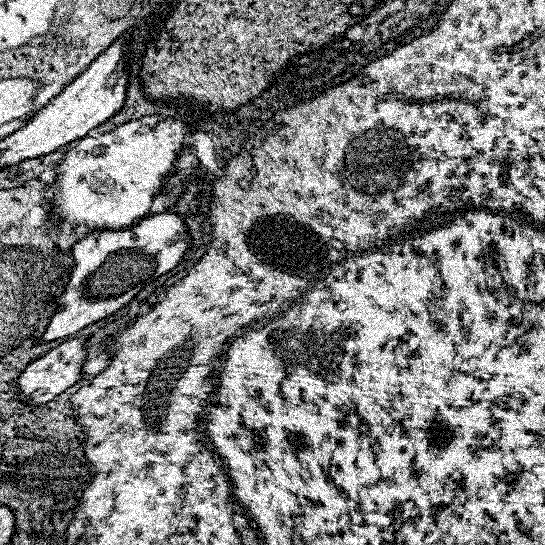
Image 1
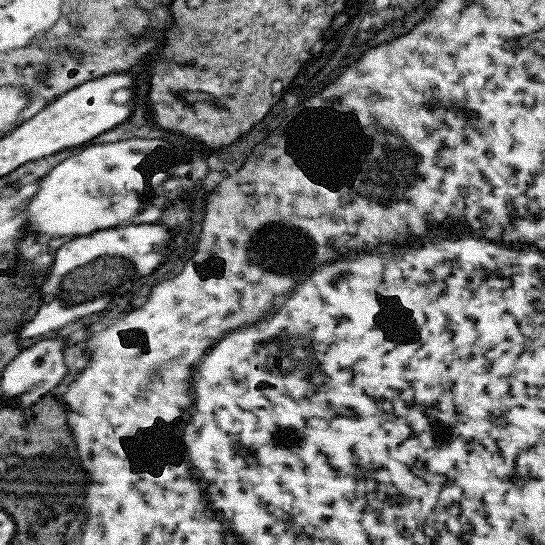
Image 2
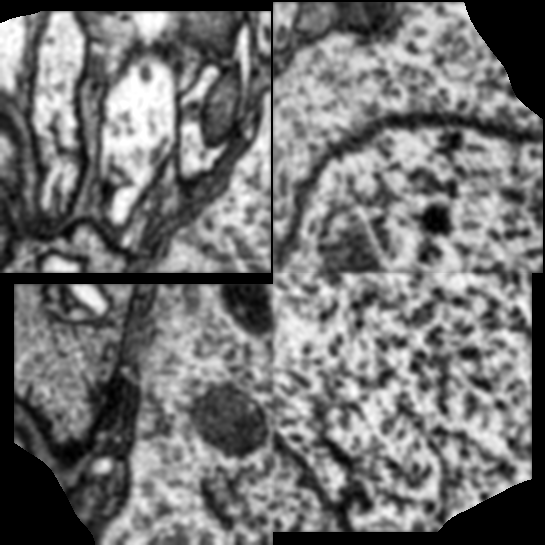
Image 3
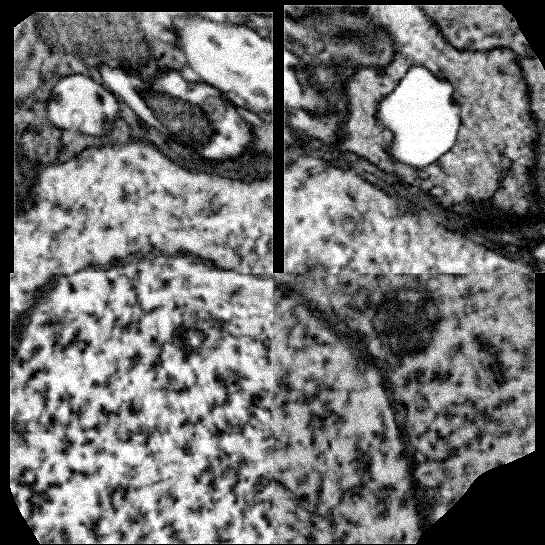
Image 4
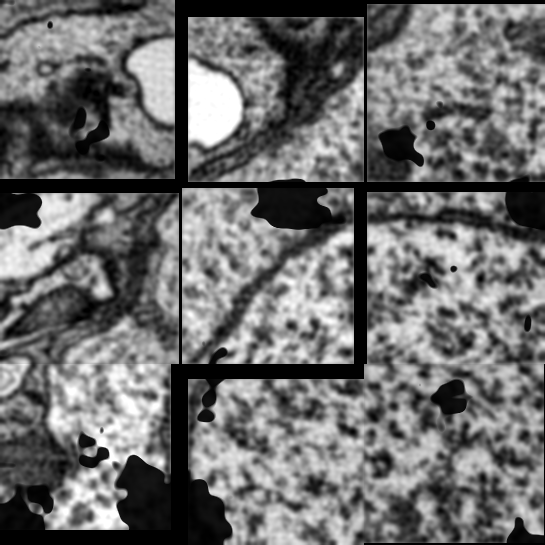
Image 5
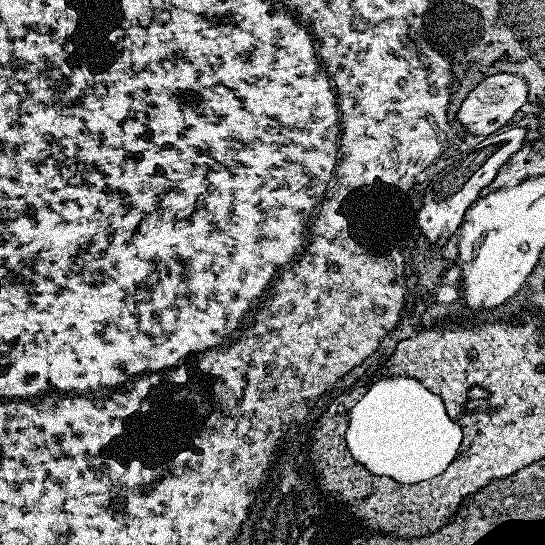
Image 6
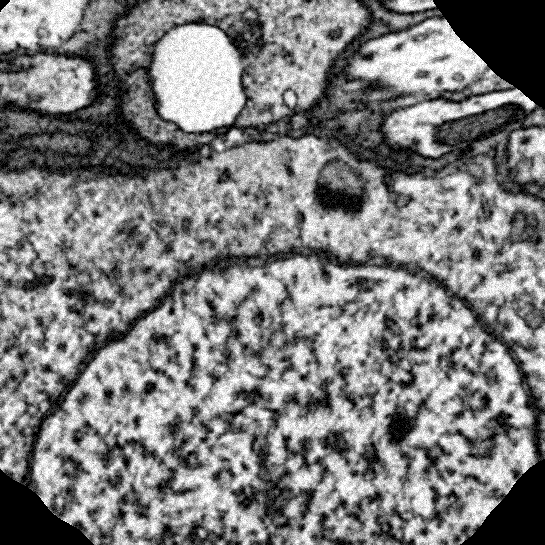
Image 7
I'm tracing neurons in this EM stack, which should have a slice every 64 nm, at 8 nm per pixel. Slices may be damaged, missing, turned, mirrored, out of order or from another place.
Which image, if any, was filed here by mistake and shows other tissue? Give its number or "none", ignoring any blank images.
none

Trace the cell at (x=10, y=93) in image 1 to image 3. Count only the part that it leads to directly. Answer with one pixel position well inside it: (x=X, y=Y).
(x=3, y=48)

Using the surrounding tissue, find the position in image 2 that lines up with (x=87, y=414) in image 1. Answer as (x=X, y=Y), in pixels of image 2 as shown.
(x=84, y=414)

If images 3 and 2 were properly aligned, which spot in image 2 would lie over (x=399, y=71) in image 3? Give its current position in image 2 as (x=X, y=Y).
(x=132, y=483)

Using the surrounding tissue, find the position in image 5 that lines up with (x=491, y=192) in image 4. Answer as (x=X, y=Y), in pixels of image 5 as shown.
(x=289, y=71)

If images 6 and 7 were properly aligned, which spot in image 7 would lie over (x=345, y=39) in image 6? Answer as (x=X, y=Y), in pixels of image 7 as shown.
(x=515, y=323)

